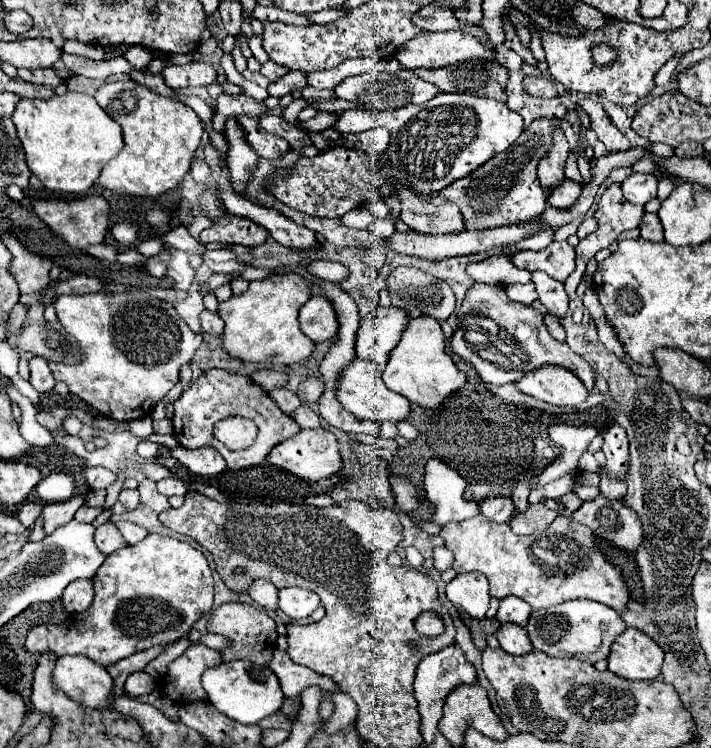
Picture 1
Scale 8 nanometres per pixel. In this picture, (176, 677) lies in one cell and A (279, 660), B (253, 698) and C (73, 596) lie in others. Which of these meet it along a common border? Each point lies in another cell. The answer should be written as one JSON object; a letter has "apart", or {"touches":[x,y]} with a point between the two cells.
{"A":"apart","B":{"touches":[201,678]},"C":"apart"}

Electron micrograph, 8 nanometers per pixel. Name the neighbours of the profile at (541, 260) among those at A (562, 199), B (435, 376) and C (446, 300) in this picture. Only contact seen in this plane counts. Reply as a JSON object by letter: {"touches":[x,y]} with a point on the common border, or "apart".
{"A":"apart","B":"apart","C":"apart"}

